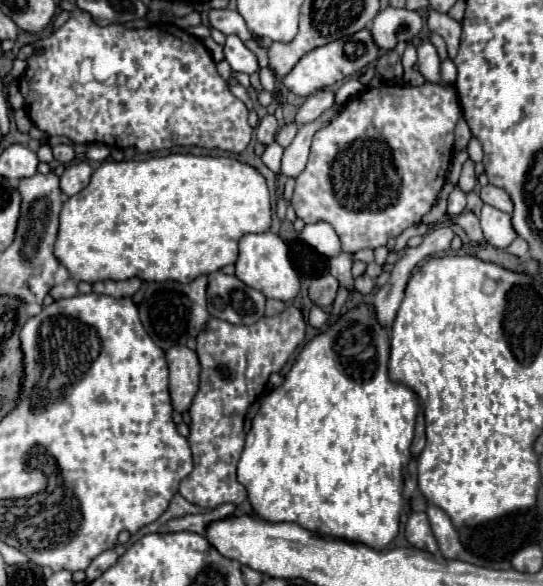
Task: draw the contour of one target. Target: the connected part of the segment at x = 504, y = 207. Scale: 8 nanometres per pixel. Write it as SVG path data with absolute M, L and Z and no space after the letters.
M487 184L487 186L481 188L481 200L483 200L485 204L495 206L495 208L501 210L501 212L507 212L507 214L513 212L513 202L511 202L509 194L507 194L503 188L497 188L497 186L493 186L493 184Z

